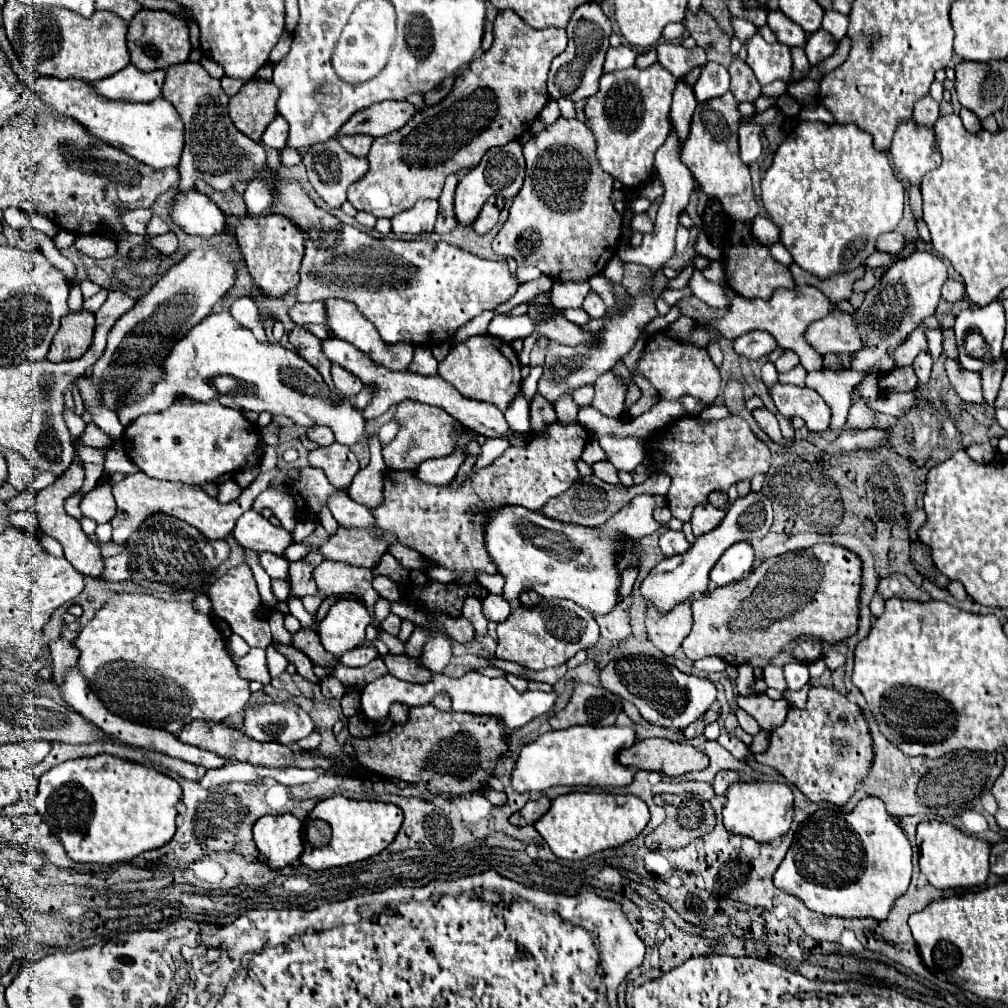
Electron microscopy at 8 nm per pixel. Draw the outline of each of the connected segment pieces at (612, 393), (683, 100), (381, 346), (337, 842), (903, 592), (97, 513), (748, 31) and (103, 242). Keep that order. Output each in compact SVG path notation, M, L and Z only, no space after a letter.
M605 372L595 380L595 398L591 406L605 416L621 416L625 392L627 392L627 386L615 380L611 372Z
M679 78L675 94L673 94L673 104L671 104L671 120L681 142L687 138L689 122L691 122L695 106L697 106L697 100L695 100L693 88L685 82L685 78Z
M327 300L327 316L329 316L327 326L333 332L333 336L337 336L337 338L353 344L355 348L363 350L363 354L367 354L379 366L387 366L387 370L407 370L409 368L415 348L411 344L405 344L405 342L397 342L397 344L385 342L379 336L377 328L371 322L367 322L351 302L347 302L347 300Z
M333 796L333 798L317 802L317 806L311 810L309 818L321 818L321 820L329 822L333 836L325 848L307 846L299 860L305 866L309 866L311 870L327 870L333 866L345 866L345 864L353 864L359 860L367 860L375 854L379 854L381 850L385 850L401 828L403 812L395 804L359 802L359 800L349 800L343 796Z
M891 574L883 580L879 580L879 586L877 586L877 594L883 596L883 600L889 600L889 598L899 598L899 600L917 600L917 602L927 602L931 596L917 588L907 576L903 574Z
M101 484L81 498L81 512L97 524L105 524L115 514L115 500L109 484Z
M731 18L731 22L733 22L735 36L741 40L739 58L741 58L741 60L745 60L745 56L747 56L747 40L749 40L751 36L755 36L757 28L755 28L751 22L747 22L747 20L741 20L741 18Z
M79 234L75 236L75 246L91 258L107 258L113 256L117 250L117 244L111 238L105 238L101 234Z

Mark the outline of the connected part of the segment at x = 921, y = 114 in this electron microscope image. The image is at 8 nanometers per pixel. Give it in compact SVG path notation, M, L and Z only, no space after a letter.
M925 96L923 100L919 100L915 104L915 112L913 112L913 120L917 122L917 126L923 128L933 128L935 122L939 118L939 104L931 100L931 96Z

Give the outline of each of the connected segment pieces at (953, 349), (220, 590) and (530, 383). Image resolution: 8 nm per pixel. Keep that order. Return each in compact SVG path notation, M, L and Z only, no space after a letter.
M953 330L943 332L943 350L949 354L949 358L957 358L957 346L955 346Z
M249 566L231 568L221 578L217 578L217 582L209 588L209 600L213 604L213 612L217 616L221 616L223 620L227 620L229 626L231 626L231 630L235 634L239 634L249 646L267 648L273 642L271 640L269 622L265 618L257 616L257 610L261 606L261 598L259 598L257 584L255 584L255 578L253 578L253 572L251 572Z
M539 366L531 368L531 374L527 380L523 380L521 390L528 400L532 400L537 392L537 380L539 380Z

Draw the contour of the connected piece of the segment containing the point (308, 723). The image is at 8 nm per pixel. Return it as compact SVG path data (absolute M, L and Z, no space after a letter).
M293 702L259 704L245 710L243 732L259 742L295 744L315 730L311 716Z

